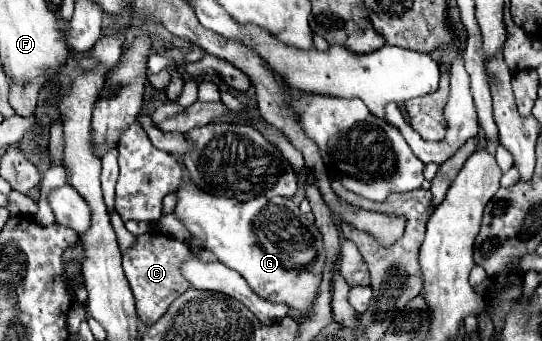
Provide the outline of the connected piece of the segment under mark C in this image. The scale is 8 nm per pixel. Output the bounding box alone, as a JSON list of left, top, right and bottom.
[122,233,192,325]

